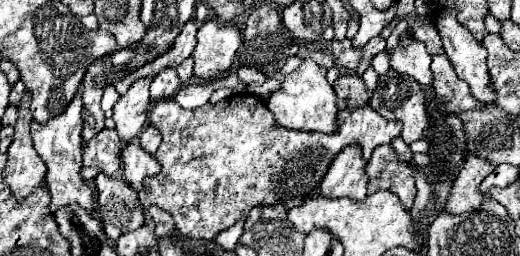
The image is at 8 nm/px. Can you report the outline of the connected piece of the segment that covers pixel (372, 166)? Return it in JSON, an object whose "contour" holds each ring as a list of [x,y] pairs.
{"contour":[[[378,146],[366,164],[368,174],[368,194],[378,190],[390,190],[396,194],[404,206],[410,210],[416,196],[414,172],[408,162],[398,162],[392,146]]]}

